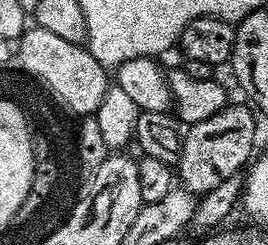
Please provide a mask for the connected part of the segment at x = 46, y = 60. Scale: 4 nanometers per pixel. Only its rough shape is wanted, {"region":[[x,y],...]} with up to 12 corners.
{"region":[[35,25],[19,70],[76,117],[95,116],[109,72],[87,46]]}

